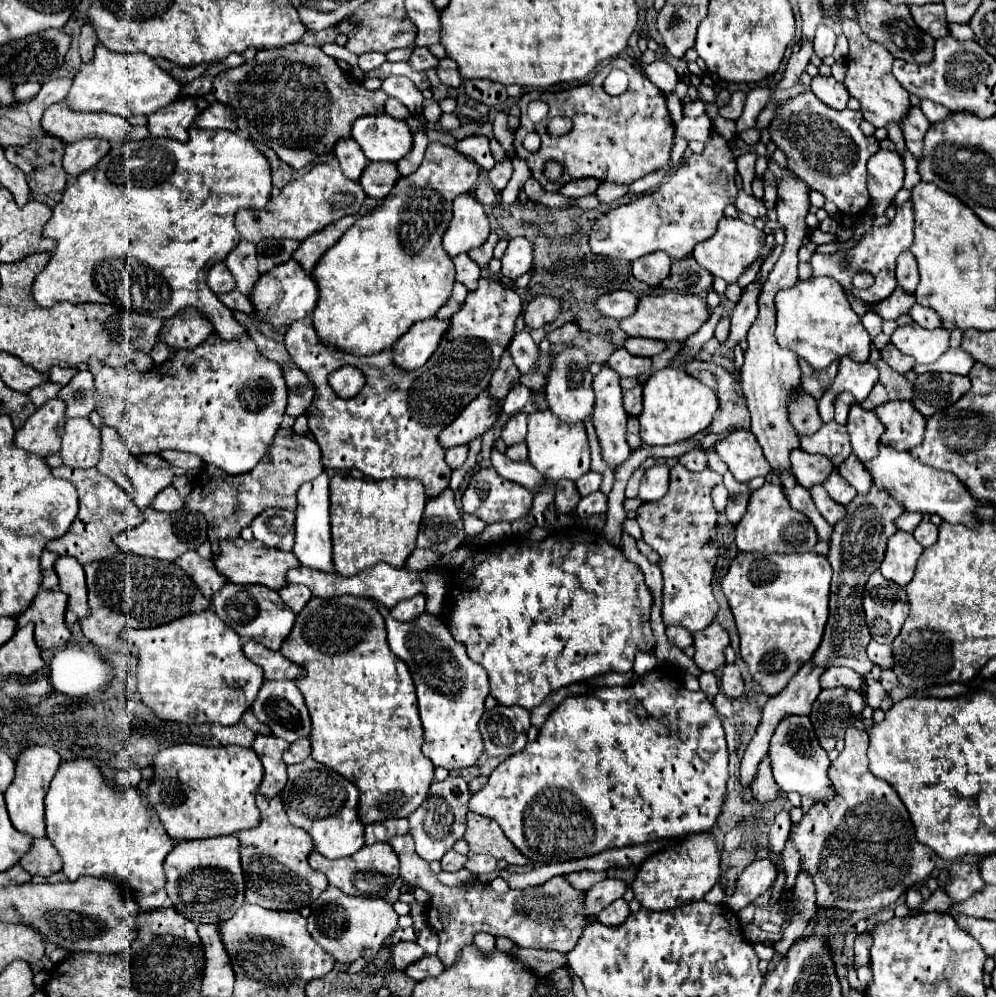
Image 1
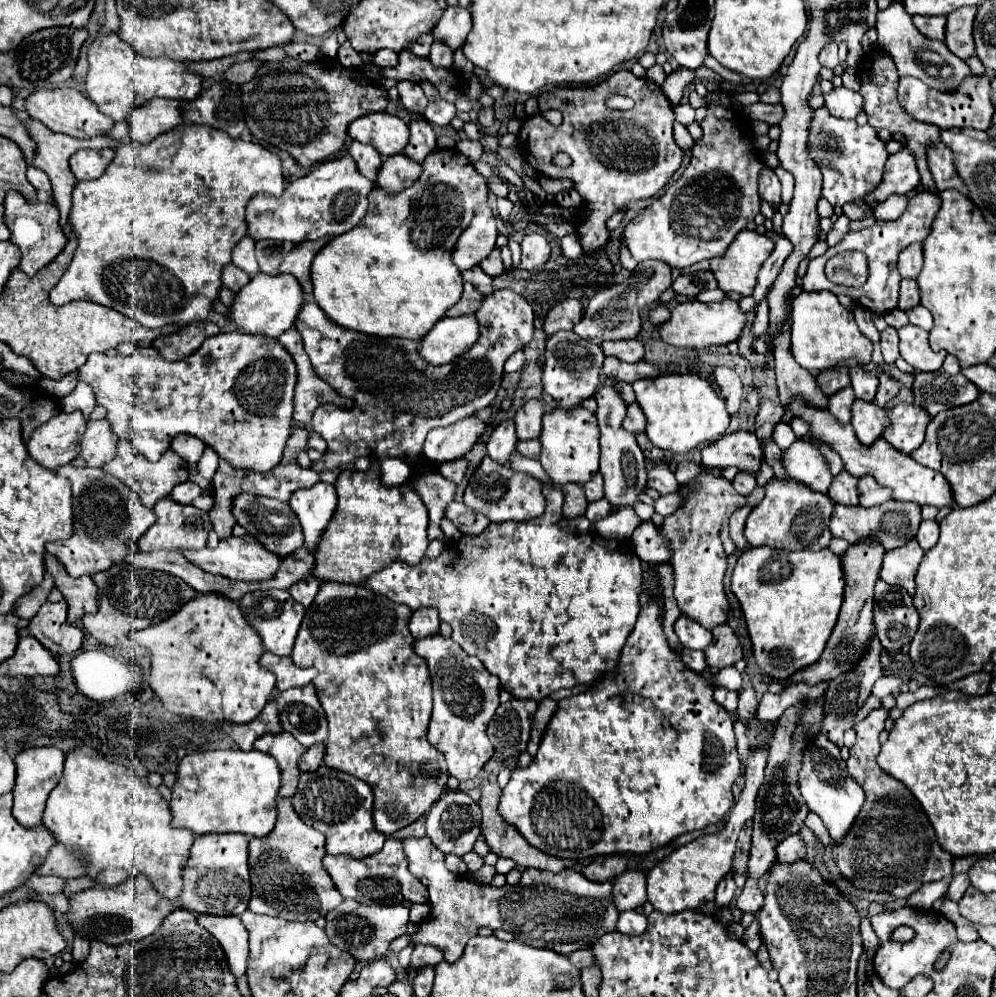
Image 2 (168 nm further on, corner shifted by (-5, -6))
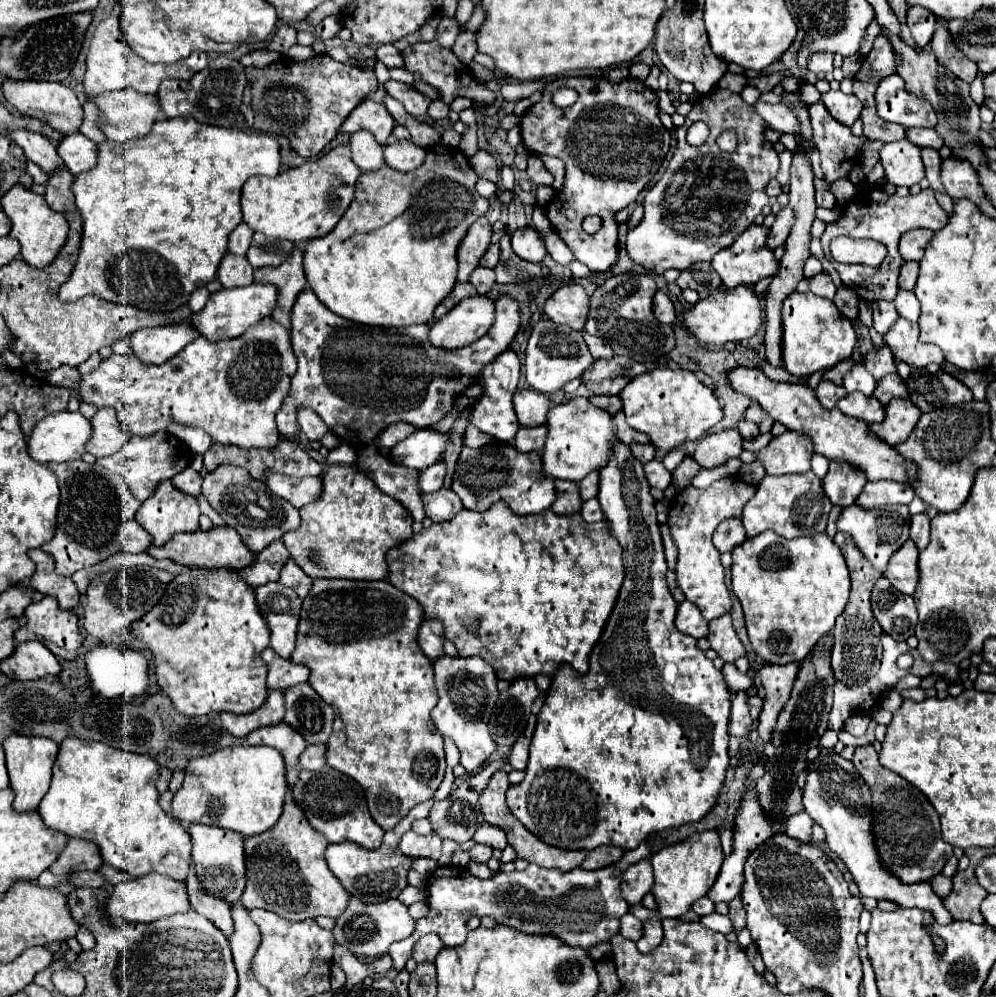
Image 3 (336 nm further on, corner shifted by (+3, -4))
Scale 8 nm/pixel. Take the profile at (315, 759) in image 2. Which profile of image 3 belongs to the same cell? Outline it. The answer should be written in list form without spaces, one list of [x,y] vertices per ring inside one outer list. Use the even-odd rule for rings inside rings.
[[[324,743],[308,745],[306,751],[300,755],[300,763],[302,763],[302,769],[320,771],[326,765],[326,745]]]

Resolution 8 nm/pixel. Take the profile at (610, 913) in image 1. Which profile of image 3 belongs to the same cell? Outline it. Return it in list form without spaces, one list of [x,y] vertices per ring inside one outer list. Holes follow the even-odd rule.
[[[626,913],[622,917],[622,927],[620,927],[620,935],[630,939],[630,941],[638,941],[642,937],[642,921],[636,919],[632,913]]]

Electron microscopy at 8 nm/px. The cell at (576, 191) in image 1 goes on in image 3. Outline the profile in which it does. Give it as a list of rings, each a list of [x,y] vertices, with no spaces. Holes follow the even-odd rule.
[[[530,155],[528,157],[528,175],[530,175],[530,179],[532,179],[532,183],[536,183],[536,185],[552,185],[552,175],[546,171],[546,167],[544,167],[544,163],[542,163],[542,159],[540,157],[534,157],[534,155]]]

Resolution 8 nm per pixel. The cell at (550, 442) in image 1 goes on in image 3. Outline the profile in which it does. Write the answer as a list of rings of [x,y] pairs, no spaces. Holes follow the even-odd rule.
[[[574,397],[568,403],[550,409],[546,427],[548,439],[542,449],[546,477],[582,481],[588,473],[602,469],[612,457],[612,447],[616,441],[614,419],[606,409],[594,407],[588,397]]]

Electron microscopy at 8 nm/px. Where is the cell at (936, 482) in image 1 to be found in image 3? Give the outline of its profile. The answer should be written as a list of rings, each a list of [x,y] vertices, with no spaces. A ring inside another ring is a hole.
[[[734,367],[726,371],[726,381],[736,393],[756,401],[762,407],[762,411],[766,411],[768,417],[786,425],[786,429],[810,435],[816,453],[822,453],[832,461],[850,461],[860,469],[864,469],[868,481],[888,479],[906,483],[916,477],[916,467],[902,455],[898,455],[890,445],[872,435],[864,421],[854,421],[854,417],[846,417],[838,409],[822,409],[822,405],[816,399],[816,393],[808,385],[776,383],[768,379],[762,371],[750,367]]]

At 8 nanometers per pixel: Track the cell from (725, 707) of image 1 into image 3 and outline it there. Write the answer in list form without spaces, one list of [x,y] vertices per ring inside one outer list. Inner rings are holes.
[[[730,661],[730,663],[724,663],[722,675],[724,675],[728,687],[730,687],[734,693],[736,693],[736,691],[746,691],[746,689],[752,687],[752,679],[750,679],[748,675],[740,673],[732,661]]]

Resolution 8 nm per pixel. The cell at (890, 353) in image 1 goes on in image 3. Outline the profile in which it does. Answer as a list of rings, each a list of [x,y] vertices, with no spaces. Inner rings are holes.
[[[874,301],[872,311],[874,311],[874,329],[880,335],[884,335],[898,319],[898,311],[894,309],[894,303],[890,301]]]

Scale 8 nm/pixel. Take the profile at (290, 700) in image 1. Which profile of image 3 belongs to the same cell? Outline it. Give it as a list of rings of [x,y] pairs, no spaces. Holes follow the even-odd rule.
[[[308,683],[294,685],[286,693],[284,721],[302,733],[308,743],[326,743],[332,733],[334,709]]]

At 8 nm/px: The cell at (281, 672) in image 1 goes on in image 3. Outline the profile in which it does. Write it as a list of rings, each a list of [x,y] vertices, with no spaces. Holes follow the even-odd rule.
[[[266,647],[262,651],[262,659],[268,665],[268,689],[288,689],[292,685],[306,683],[310,677],[310,669],[304,665],[296,665],[290,659],[278,657],[274,649]]]

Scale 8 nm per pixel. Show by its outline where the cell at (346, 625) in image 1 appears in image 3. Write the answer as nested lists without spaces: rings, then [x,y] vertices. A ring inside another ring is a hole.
[[[314,579],[302,603],[298,643],[292,653],[294,663],[310,669],[308,683],[312,689],[336,711],[334,731],[328,739],[328,765],[354,777],[364,787],[370,815],[384,831],[394,829],[414,805],[432,799],[446,771],[444,739],[434,731],[430,717],[432,707],[438,703],[434,667],[416,641],[422,621],[424,609],[420,603],[386,579]]]

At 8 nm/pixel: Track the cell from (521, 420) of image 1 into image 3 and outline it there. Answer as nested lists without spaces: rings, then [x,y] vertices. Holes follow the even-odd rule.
[[[522,389],[514,395],[514,409],[522,427],[536,427],[546,423],[550,397],[544,393],[534,393],[532,389]]]

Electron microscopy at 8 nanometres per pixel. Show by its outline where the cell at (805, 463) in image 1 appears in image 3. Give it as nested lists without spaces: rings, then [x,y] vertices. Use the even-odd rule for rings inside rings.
[[[782,433],[756,455],[768,475],[806,473],[810,469],[810,455],[814,453],[810,437],[798,433]]]

